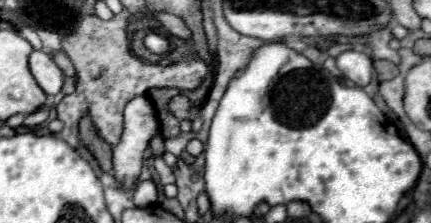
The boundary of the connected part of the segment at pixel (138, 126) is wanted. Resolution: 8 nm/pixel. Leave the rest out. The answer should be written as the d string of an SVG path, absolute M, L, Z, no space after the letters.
M147 96L133 98L125 106L125 128L121 142L113 148L113 176L125 188L133 188L141 174L143 152L159 132L157 112Z

